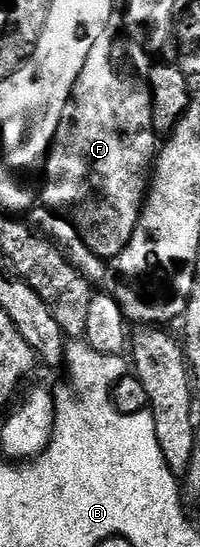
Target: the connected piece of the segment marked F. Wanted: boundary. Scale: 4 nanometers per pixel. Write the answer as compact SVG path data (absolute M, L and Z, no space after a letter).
M104 32L95 46L91 46L91 54L87 54L87 62L83 62L83 70L79 70L79 78L71 90L71 98L67 106L63 106L59 128L55 130L53 145L49 147L49 155L43 165L45 185L41 192L39 188L40 199L41 196L45 199L42 200L44 207L65 217L81 233L88 248L102 258L120 256L133 236L159 151L159 137L153 130L151 118L150 53L140 48L128 35L118 32Z

